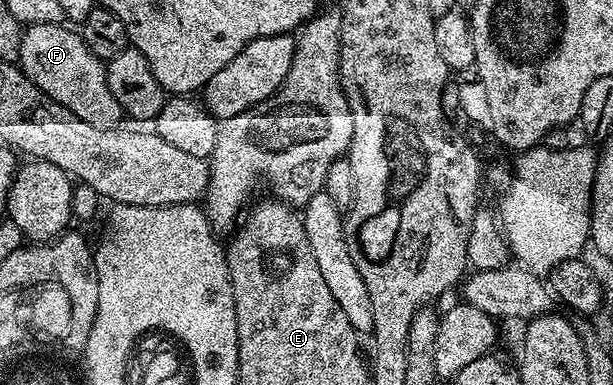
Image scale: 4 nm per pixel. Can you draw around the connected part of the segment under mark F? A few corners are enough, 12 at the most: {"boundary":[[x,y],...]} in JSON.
{"boundary":[[64,23],[27,26],[20,68],[99,129],[119,126],[105,62]]}

